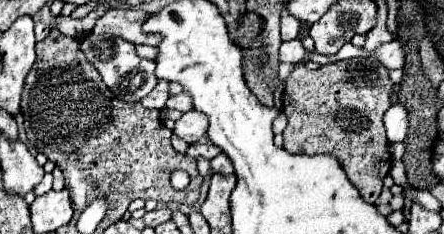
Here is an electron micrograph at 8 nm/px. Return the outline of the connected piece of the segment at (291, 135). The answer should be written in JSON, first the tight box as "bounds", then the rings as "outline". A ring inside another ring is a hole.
{"bounds":[283,57,393,203],"outline":[[[375,57],[339,61],[323,65],[317,71],[297,63],[285,81],[283,93],[285,115],[289,119],[283,131],[283,149],[289,149],[289,153],[329,153],[337,157],[361,197],[367,203],[375,203],[383,179],[393,165],[383,125],[383,115],[391,107],[391,95],[393,81],[389,79],[389,71]]]}

